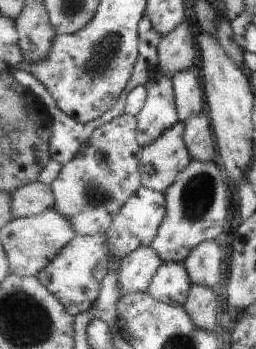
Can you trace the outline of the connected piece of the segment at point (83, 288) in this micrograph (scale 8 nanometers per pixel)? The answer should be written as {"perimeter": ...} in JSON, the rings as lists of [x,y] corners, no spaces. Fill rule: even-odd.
{"perimeter":[[[99,233],[93,237],[78,235],[39,277],[76,317],[95,307],[100,300],[109,273],[109,263],[111,247],[107,234]]]}

